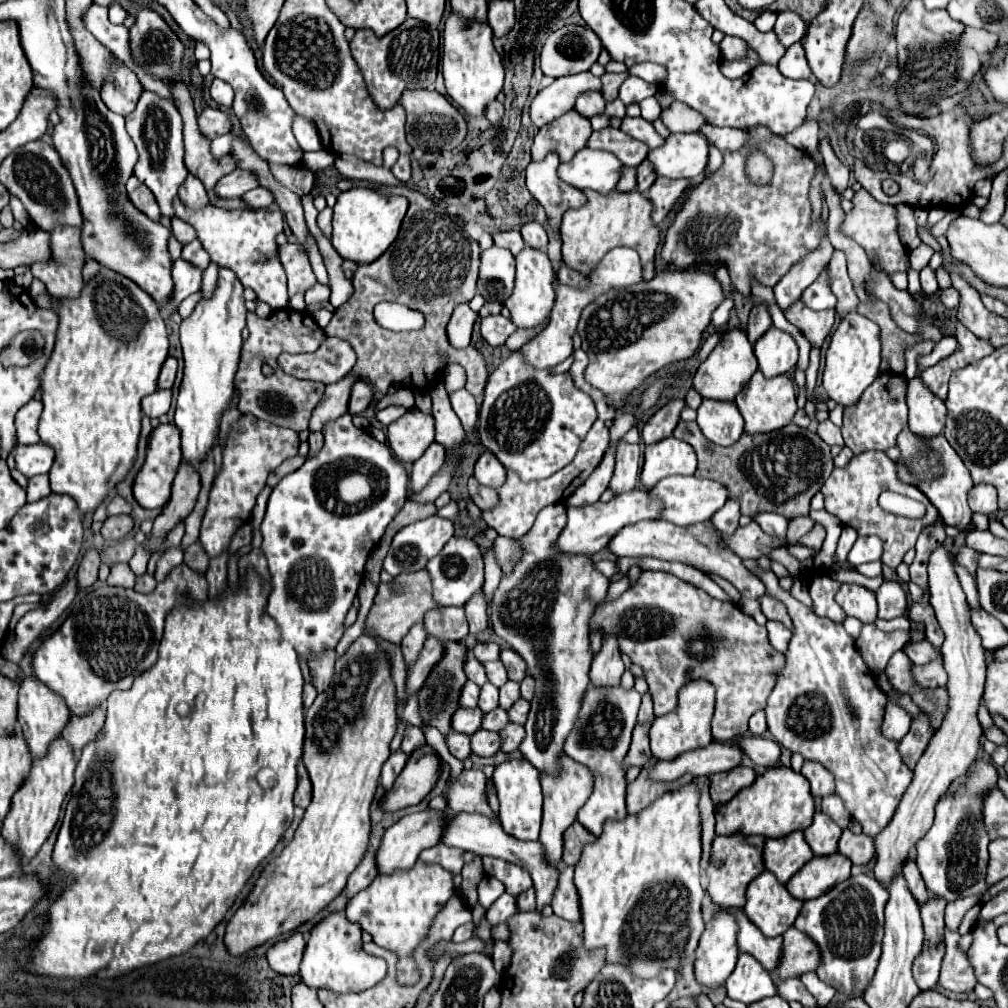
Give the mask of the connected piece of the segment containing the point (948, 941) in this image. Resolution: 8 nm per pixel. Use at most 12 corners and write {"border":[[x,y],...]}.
{"border":[[944,931],[946,952],[937,985],[971,993],[977,985],[959,933]]}

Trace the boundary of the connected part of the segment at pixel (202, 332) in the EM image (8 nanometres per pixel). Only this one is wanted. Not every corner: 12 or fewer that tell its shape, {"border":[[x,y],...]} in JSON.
{"border":[[237,275],[181,323],[175,427],[193,467],[233,397],[245,327]]}

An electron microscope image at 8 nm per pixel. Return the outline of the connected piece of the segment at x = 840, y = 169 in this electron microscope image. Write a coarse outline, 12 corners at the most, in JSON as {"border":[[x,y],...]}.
{"border":[[827,137],[819,153],[831,185],[845,191],[851,169],[837,159]]}

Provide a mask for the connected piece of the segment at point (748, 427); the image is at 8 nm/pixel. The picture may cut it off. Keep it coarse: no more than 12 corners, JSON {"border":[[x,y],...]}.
{"border":[[757,371],[735,399],[745,433],[791,423],[795,387]]}

